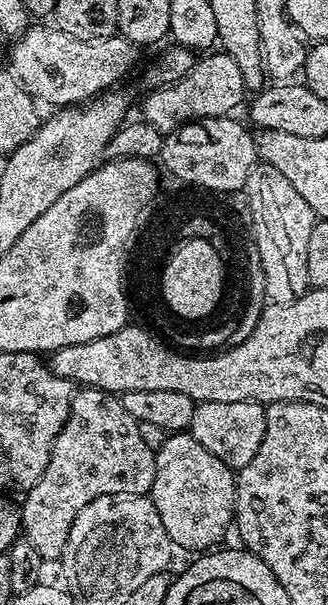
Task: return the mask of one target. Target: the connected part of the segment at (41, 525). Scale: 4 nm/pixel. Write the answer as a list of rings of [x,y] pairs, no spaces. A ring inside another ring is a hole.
[[[79,387],[70,399],[70,416],[54,439],[48,466],[40,482],[25,493],[20,504],[20,532],[42,555],[43,561],[61,561],[76,514],[101,496],[147,495],[156,478],[155,451],[143,441],[140,426],[115,393]]]

